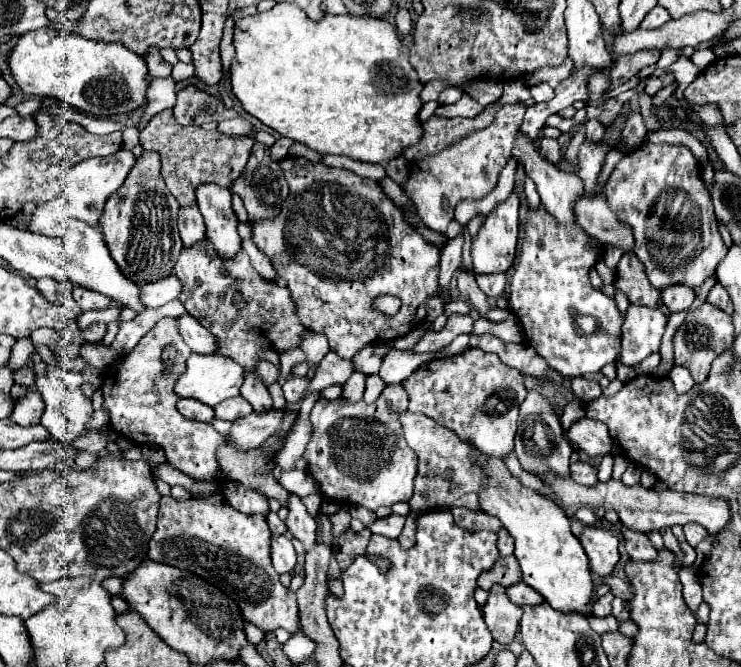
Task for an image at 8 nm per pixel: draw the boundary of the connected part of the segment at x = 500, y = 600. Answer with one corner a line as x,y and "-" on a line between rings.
494,585
490,589
490,597
482,607
482,613
494,641
502,645
508,645
514,641
520,627
520,619
522,619
522,607
514,605
508,599
504,587

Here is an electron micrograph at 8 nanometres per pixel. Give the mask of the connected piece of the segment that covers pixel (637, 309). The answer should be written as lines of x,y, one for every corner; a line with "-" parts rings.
630,305
624,317
620,363
632,367
652,353
658,353
668,317
660,309

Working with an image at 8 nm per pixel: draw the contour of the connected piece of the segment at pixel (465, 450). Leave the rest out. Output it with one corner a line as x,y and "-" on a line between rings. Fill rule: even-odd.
410,411
402,415
402,427
406,443
418,455
418,475
414,481
414,497
410,499
412,515
420,517
428,511
436,511
436,507
448,509
462,495
486,489
488,475
484,475
484,469
480,469
480,465
472,463
472,459
468,457
472,453
470,445
458,439
456,433
444,429
442,425
436,425
436,421
426,415

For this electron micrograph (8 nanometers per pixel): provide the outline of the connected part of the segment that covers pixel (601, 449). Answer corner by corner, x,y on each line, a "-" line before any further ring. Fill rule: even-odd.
582,417
572,423
572,427
568,431
568,439
572,443
576,443
590,457
606,455
606,453
610,453
610,447
612,447
612,437
608,433
608,427
600,421
588,419
588,417

